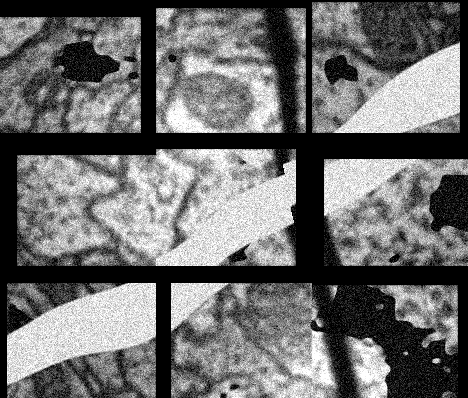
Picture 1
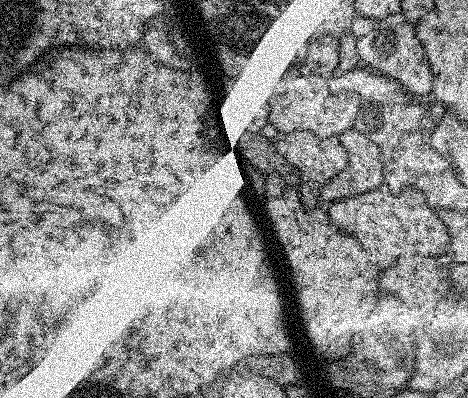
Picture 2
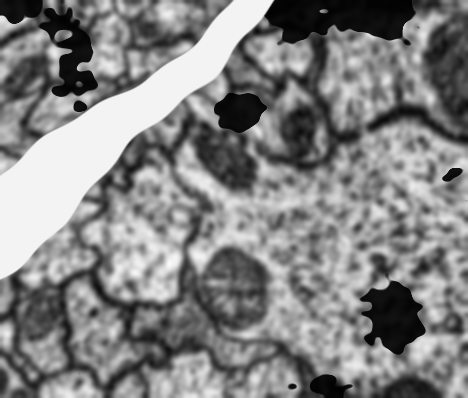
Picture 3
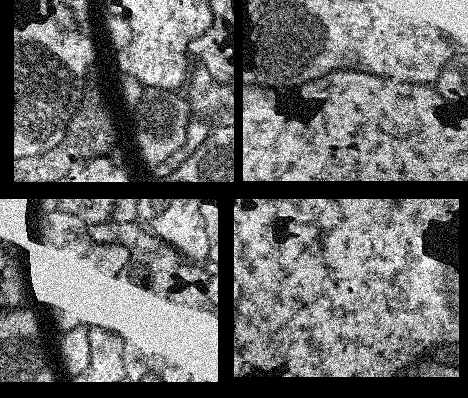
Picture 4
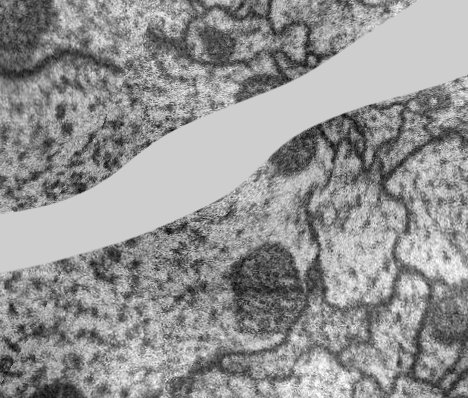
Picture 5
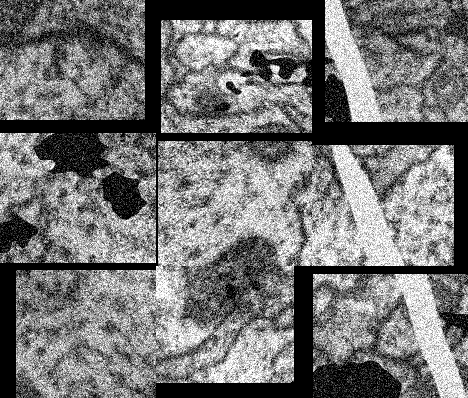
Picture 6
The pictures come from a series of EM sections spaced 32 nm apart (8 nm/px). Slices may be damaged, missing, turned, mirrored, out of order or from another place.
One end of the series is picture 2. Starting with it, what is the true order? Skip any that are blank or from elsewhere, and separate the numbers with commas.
2, 4, 3, 5, 1, 6

